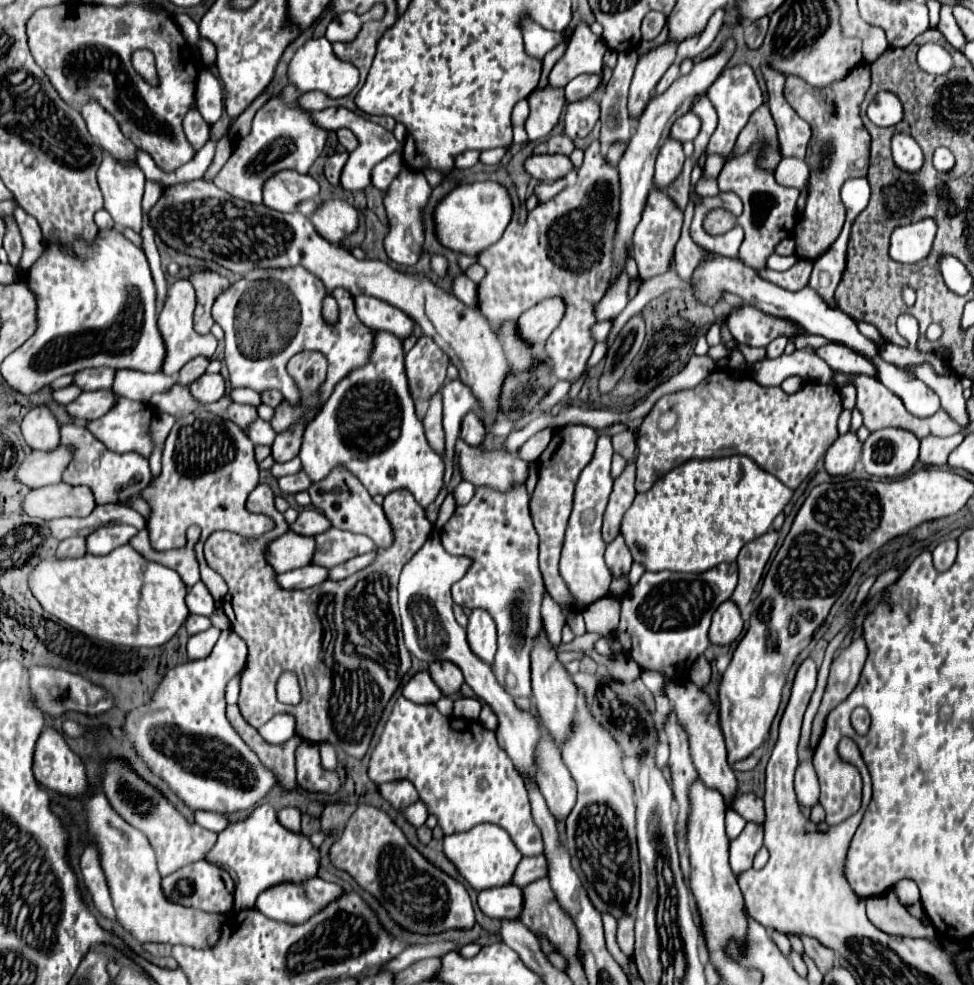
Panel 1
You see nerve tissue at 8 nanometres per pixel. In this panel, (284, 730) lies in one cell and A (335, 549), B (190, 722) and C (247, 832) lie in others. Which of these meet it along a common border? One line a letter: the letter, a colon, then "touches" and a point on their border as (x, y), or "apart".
A: apart
B: apart
C: apart

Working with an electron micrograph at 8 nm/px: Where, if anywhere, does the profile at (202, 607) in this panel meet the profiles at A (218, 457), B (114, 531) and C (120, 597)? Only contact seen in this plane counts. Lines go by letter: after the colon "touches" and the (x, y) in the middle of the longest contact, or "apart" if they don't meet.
A: touches (209, 592)
B: apart
C: touches (185, 602)

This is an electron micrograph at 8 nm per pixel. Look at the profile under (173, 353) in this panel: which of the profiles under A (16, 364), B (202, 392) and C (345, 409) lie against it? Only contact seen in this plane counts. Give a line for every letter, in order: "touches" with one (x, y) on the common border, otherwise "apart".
A: touches (164, 343)
B: apart
C: apart

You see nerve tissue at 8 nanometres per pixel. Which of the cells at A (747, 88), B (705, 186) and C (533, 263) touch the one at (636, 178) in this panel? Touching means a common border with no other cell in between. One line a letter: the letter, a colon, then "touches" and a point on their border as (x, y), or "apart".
A: touches (715, 81)
B: apart
C: touches (615, 221)

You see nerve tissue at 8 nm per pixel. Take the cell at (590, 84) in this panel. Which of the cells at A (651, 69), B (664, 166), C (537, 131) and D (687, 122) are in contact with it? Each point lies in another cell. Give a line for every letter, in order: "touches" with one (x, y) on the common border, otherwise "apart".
A: apart
B: apart
C: touches (564, 95)
D: apart

